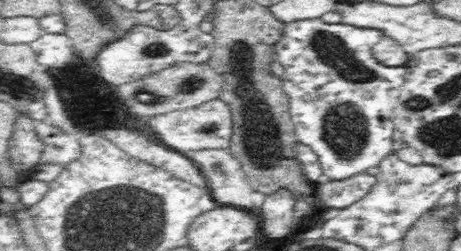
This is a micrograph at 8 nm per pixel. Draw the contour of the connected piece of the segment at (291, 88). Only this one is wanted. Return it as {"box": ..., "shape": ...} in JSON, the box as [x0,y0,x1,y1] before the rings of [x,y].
{"box":[274,19,406,183],"shape":[[[315,19],[313,21],[303,21],[296,24],[289,24],[286,26],[286,31],[282,36],[282,39],[278,43],[274,44],[274,52],[277,53],[278,61],[283,65],[283,90],[285,94],[289,96],[289,108],[288,114],[291,120],[293,120],[292,128],[293,134],[296,136],[296,142],[302,144],[305,147],[311,148],[316,154],[316,158],[319,161],[320,179],[318,183],[338,183],[342,180],[354,178],[357,175],[367,175],[369,168],[381,167],[381,164],[390,158],[397,149],[395,145],[395,106],[397,106],[397,100],[401,100],[399,92],[402,90],[402,84],[406,79],[406,69],[399,67],[389,67],[381,64],[376,58],[373,57],[373,46],[379,42],[382,32],[379,30],[373,30],[369,28],[357,28],[355,26],[341,24],[324,24],[321,19]]]}

